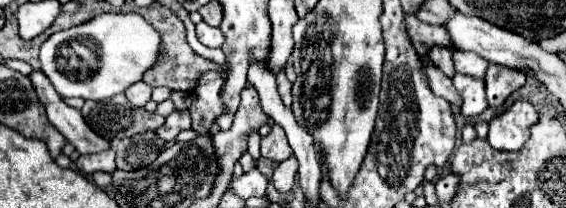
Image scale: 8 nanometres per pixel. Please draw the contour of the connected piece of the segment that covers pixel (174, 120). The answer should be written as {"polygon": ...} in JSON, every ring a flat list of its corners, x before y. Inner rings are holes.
{"polygon":[[175,110,174,113,170,113,170,115,166,117,166,123,156,129,156,133,158,133,164,141,172,141,182,129,188,129,188,127,190,127,189,111]]}

